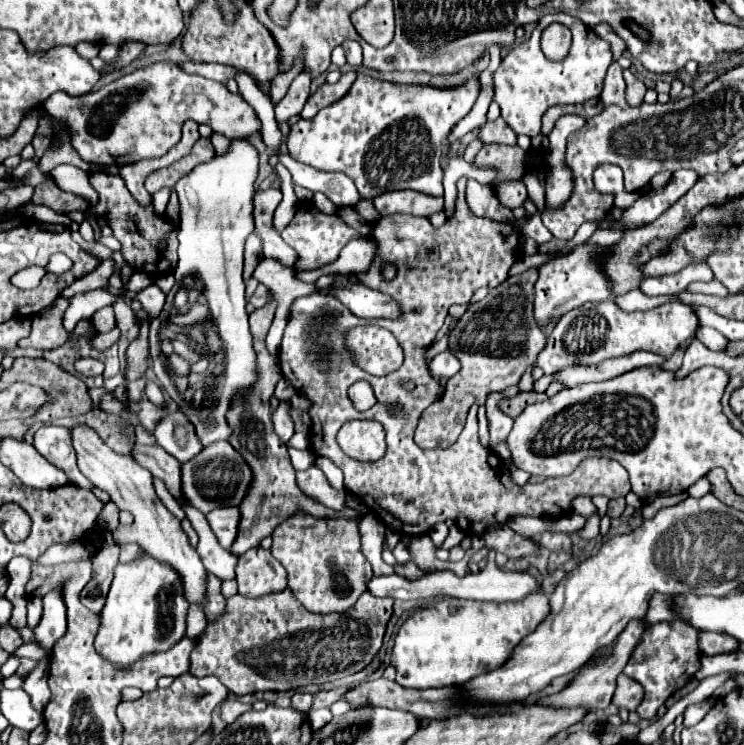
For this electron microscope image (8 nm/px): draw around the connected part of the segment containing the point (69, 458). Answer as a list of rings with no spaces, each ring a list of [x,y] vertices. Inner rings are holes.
[[[46,425],[42,429],[36,431],[34,435],[34,447],[40,451],[40,455],[44,455],[52,465],[60,467],[66,475],[68,481],[72,485],[85,489],[92,489],[94,495],[103,503],[110,500],[109,495],[95,487],[92,483],[88,483],[88,479],[84,479],[84,475],[80,473],[78,465],[76,465],[76,451],[72,451],[72,433],[68,427],[58,427],[58,425]]]

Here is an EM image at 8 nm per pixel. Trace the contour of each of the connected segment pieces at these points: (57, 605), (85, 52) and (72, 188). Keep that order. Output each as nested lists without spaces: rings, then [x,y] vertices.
[[[60,591],[44,595],[44,613],[38,627],[34,627],[34,633],[38,645],[42,645],[48,653],[52,651],[56,639],[66,633],[66,607],[60,599]]]
[[[80,42],[75,46],[75,50],[81,57],[91,60],[98,56],[100,47],[98,43]]]
[[[58,165],[50,171],[50,176],[64,191],[82,195],[89,200],[90,206],[98,201],[98,193],[90,185],[89,174],[72,165]]]

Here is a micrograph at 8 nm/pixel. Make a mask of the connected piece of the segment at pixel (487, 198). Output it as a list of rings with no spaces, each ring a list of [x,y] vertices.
[[[468,179],[465,196],[469,208],[476,216],[488,217],[498,222],[510,224],[515,222],[512,210],[501,206],[491,187]]]

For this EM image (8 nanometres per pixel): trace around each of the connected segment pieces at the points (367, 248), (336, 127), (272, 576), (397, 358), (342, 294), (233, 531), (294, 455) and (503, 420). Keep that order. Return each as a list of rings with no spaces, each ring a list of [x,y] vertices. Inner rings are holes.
[[[367,237],[352,239],[340,251],[338,259],[332,265],[325,265],[314,270],[295,270],[296,278],[307,283],[314,283],[323,275],[364,273],[368,269],[368,263],[372,263],[376,250],[376,243]]]
[[[358,73],[344,99],[322,109],[314,119],[300,118],[290,127],[288,155],[314,169],[348,175],[364,199],[398,189],[444,195],[442,149],[450,129],[472,109],[478,91],[478,81],[458,89],[406,87]]]
[[[254,547],[240,555],[236,565],[238,593],[244,597],[260,597],[286,589],[286,569],[272,557],[270,551]]]
[[[378,325],[354,327],[354,329],[346,331],[344,341],[346,341],[344,345],[346,345],[354,365],[358,365],[360,369],[364,369],[370,375],[388,375],[402,365],[402,347],[396,343],[396,337],[388,329],[382,329]]]
[[[338,275],[338,281],[334,285],[336,285],[334,295],[358,317],[364,317],[364,319],[398,319],[400,317],[400,305],[382,291],[370,289],[366,285],[352,285],[346,281],[346,275]]]
[[[222,507],[214,509],[206,515],[214,535],[218,537],[220,545],[224,549],[230,549],[238,535],[238,523],[240,523],[240,509],[238,507]]]
[[[288,447],[288,453],[290,453],[290,461],[292,461],[294,469],[304,471],[304,469],[308,469],[312,465],[312,457],[310,457],[308,451],[298,451],[298,449]]]
[[[492,392],[486,401],[486,416],[488,419],[490,447],[495,447],[500,441],[505,440],[512,430],[514,420],[498,409],[501,401],[501,393]]]

